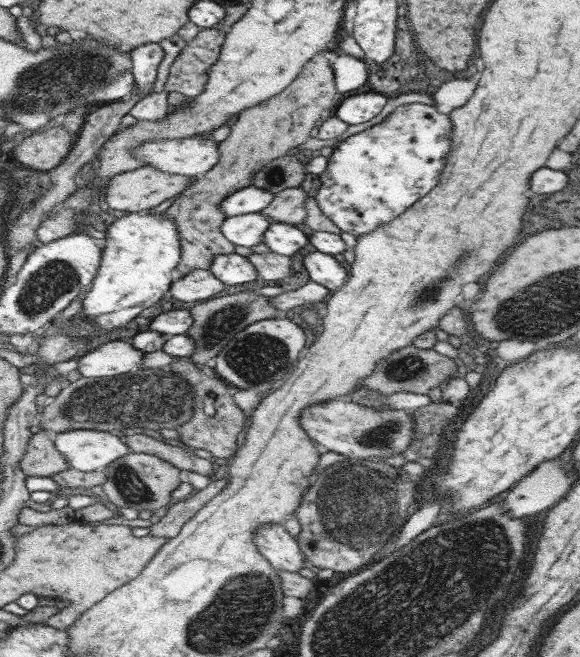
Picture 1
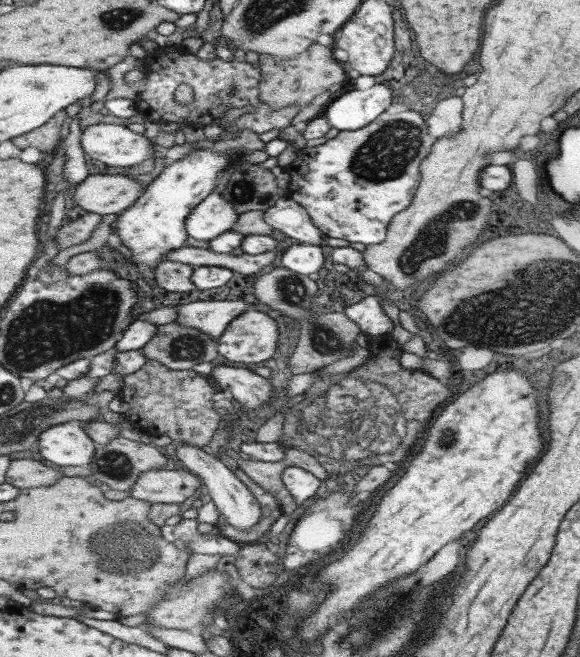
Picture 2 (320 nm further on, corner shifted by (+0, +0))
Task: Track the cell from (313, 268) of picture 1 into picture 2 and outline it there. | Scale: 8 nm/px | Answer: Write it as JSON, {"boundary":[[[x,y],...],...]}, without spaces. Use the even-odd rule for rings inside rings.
{"boundary":[[[298,242],[284,250],[280,262],[283,267],[290,268],[300,275],[308,275],[323,270],[325,254],[319,245]]]}

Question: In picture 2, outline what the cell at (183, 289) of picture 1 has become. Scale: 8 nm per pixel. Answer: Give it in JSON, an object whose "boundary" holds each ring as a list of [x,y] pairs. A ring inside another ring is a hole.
{"boundary":[[[163,260],[161,266],[154,271],[155,280],[166,291],[189,292],[194,295],[198,290],[193,281],[194,268],[192,264]]]}

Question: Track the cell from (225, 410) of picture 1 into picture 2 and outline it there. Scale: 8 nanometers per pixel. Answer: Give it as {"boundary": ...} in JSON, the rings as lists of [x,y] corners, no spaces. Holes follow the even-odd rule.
{"boundary":[[[149,360],[141,370],[128,375],[124,381],[119,396],[128,403],[129,409],[124,416],[134,428],[155,437],[163,434],[174,441],[200,447],[209,445],[213,440],[222,417],[213,407],[213,396],[219,387],[208,376],[191,369],[170,370],[157,360]]]}

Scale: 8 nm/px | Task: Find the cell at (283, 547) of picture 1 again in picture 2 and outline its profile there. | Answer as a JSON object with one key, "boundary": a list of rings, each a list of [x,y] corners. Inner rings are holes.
{"boundary":[[[174,441],[173,447],[175,447],[176,455],[188,470],[196,472],[202,478],[205,490],[211,500],[215,502],[215,508],[219,510],[219,514],[226,516],[226,520],[231,526],[235,526],[237,530],[243,530],[243,532],[249,532],[249,530],[253,530],[253,527],[257,527],[257,524],[261,522],[261,505],[251,489],[233,471],[229,470],[219,458],[207,454],[199,445]]]}

